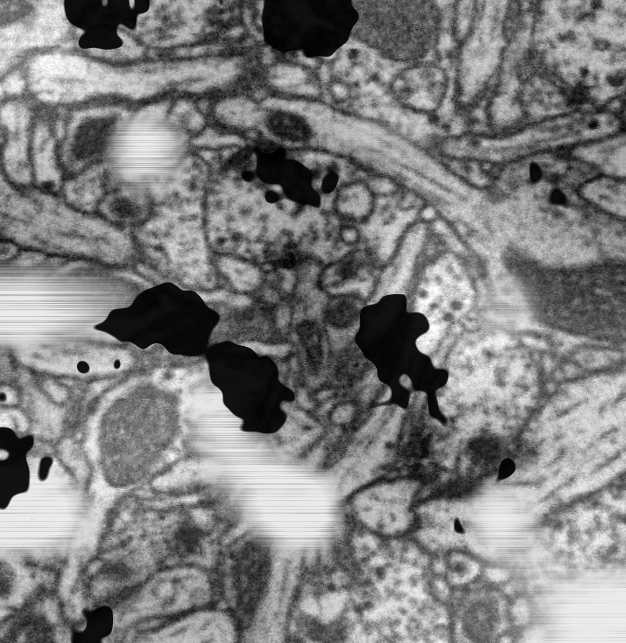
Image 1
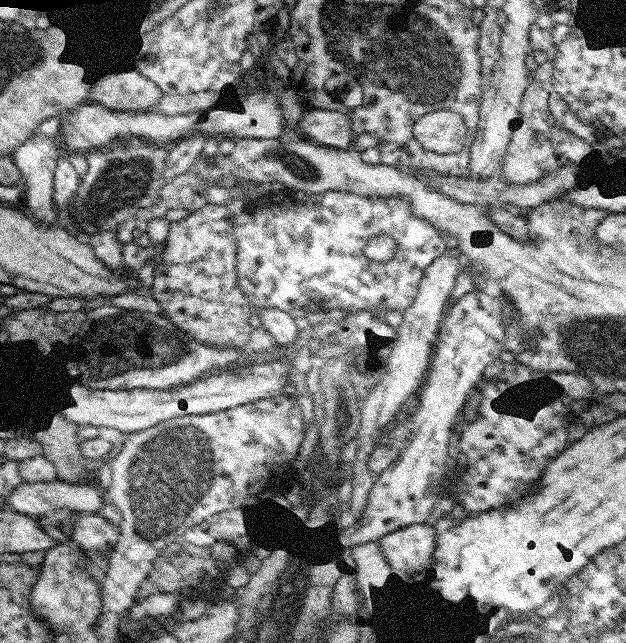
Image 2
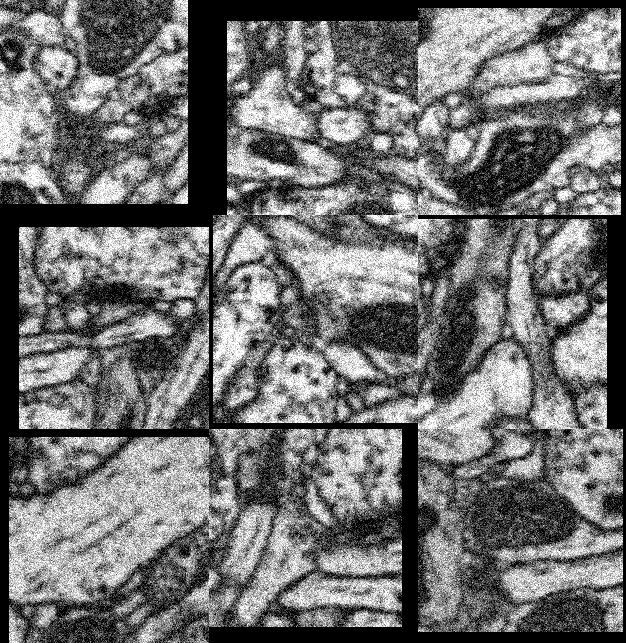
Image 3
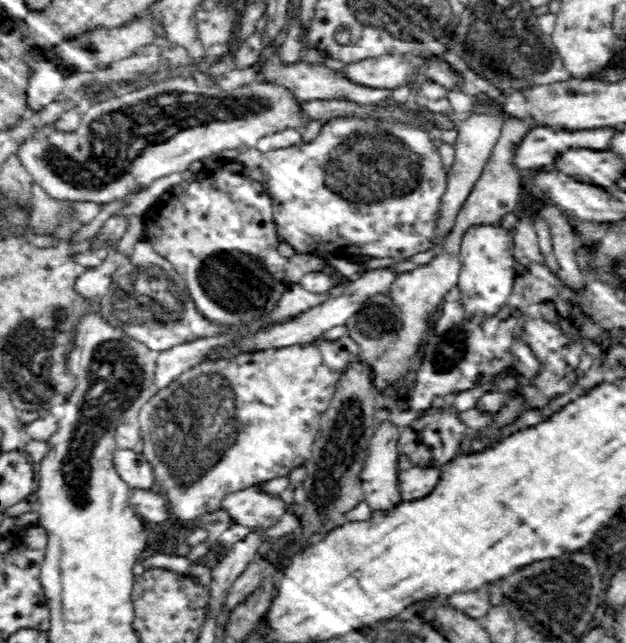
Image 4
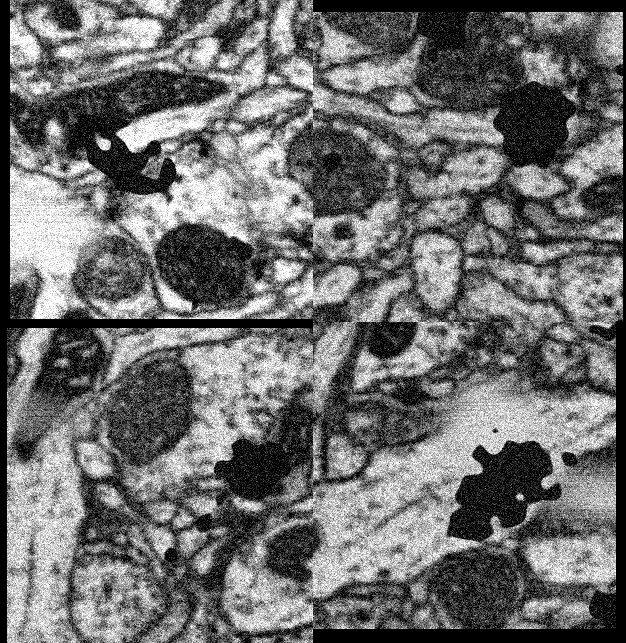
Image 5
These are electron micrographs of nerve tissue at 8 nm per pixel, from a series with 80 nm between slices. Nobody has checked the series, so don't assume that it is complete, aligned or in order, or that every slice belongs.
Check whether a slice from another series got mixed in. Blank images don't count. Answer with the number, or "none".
none

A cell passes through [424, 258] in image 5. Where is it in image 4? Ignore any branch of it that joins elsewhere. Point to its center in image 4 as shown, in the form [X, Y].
[486, 251]

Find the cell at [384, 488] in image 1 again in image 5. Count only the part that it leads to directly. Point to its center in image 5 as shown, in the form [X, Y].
[343, 458]

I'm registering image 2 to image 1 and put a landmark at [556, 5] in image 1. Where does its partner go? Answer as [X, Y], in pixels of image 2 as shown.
[579, 48]

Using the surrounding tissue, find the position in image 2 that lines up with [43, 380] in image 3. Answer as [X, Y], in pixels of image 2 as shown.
[255, 392]

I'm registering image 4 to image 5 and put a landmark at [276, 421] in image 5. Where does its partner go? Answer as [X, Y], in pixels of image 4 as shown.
[322, 422]

